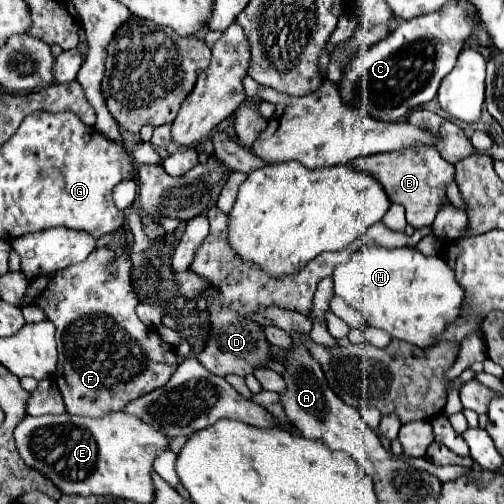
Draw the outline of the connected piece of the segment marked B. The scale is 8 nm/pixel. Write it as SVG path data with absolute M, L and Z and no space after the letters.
M426 147L420 151L408 149L402 153L378 153L370 157L358 157L350 165L358 171L370 173L370 177L374 177L382 185L392 203L404 205L406 221L414 229L432 225L440 209L442 197L446 195L446 185L454 181L454 165L444 161L434 147Z

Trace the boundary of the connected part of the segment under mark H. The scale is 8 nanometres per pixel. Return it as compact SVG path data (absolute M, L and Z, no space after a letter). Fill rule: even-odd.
M412 247L358 249L346 265L336 267L334 293L360 311L370 327L422 349L432 347L434 339L458 319L464 301L464 289L456 283L450 265L440 257L424 257Z

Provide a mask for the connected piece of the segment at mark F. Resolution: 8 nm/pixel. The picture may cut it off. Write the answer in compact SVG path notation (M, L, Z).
M126 229L122 233L124 243L118 249L116 279L110 279L106 273L106 263L116 257L116 251L102 247L92 251L86 261L66 267L56 275L32 279L24 299L16 303L16 307L40 307L46 319L56 325L58 367L54 379L70 415L102 417L118 411L126 403L164 387L178 369L174 347L146 327L134 311L138 297L130 279L132 261L124 251L128 247Z

